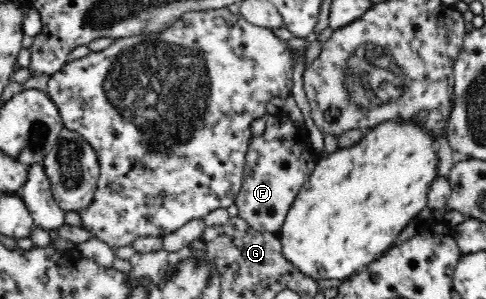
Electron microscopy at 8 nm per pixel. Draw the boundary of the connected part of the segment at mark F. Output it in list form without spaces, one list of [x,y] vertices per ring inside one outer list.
[[[279,112],[277,115],[265,116],[266,128],[263,134],[251,139],[244,166],[241,193],[237,196],[235,204],[238,206],[238,215],[247,221],[251,228],[259,232],[278,233],[283,226],[286,214],[293,201],[299,195],[301,188],[312,175],[317,164],[317,153],[307,146],[307,133],[305,128],[296,128],[289,117]]]

